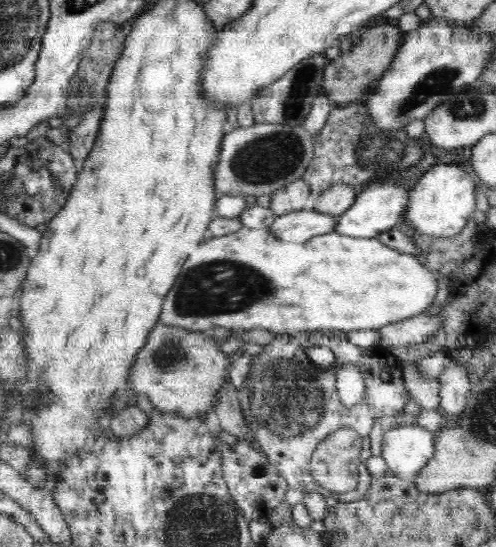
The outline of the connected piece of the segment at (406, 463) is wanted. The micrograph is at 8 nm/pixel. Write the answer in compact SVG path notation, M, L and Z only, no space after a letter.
M416 424L391 427L382 436L382 457L388 471L414 482L417 474L433 458L433 433Z

